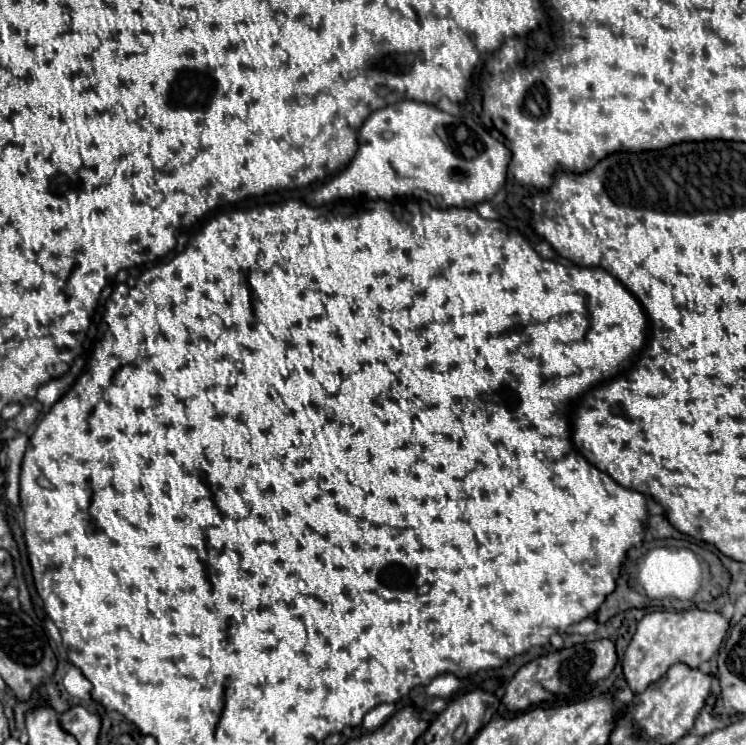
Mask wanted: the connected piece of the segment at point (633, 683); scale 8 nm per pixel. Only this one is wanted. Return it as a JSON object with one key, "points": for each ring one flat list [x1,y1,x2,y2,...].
{"points":[[691,607,687,611,655,611,647,613,639,623,637,631,625,651,623,675,633,693,641,693,653,681,659,681,667,669,675,663,687,663,699,667,709,661,721,647,729,631,729,619,717,611,701,611]]}

